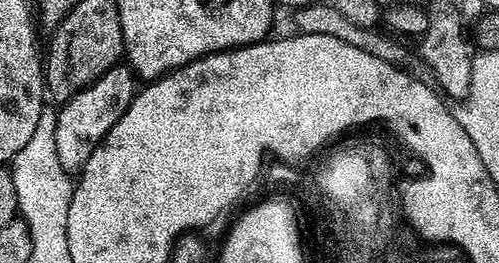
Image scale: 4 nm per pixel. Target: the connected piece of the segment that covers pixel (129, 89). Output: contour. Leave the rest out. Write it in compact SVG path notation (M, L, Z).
M119 64L108 68L100 80L85 86L80 92L73 94L67 102L61 103L58 118L53 119L55 126L56 156L66 173L74 176L88 164L88 156L104 141L106 133L126 114L136 93L136 75L129 65Z

